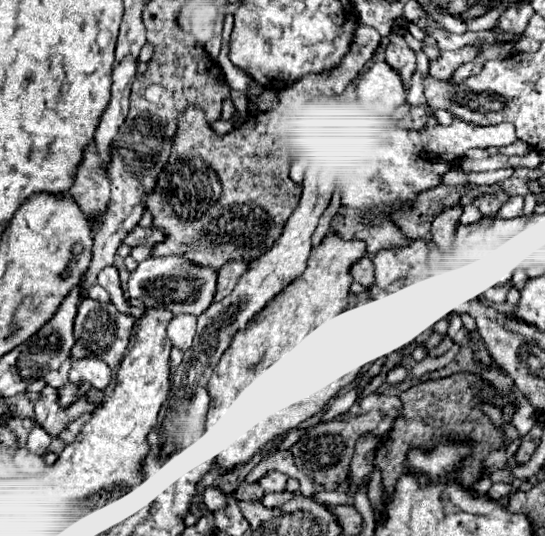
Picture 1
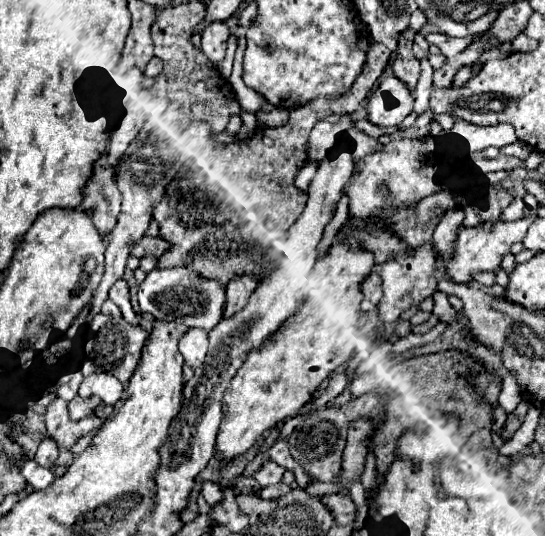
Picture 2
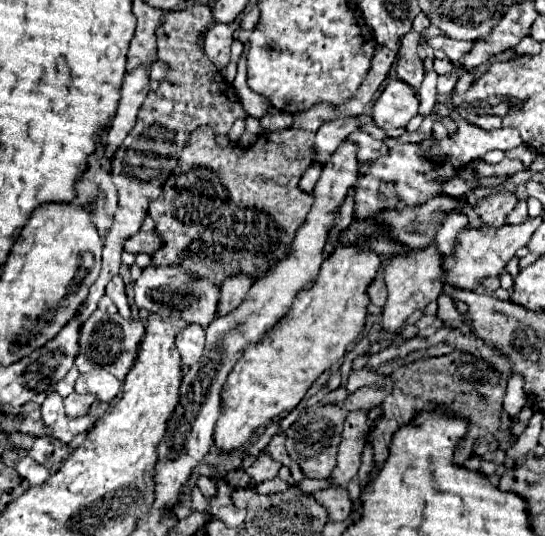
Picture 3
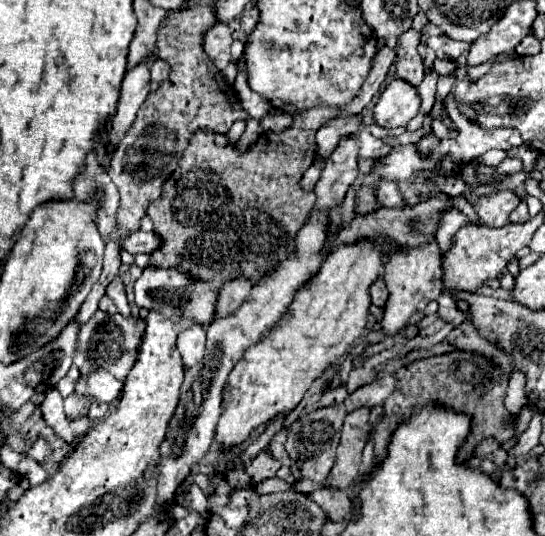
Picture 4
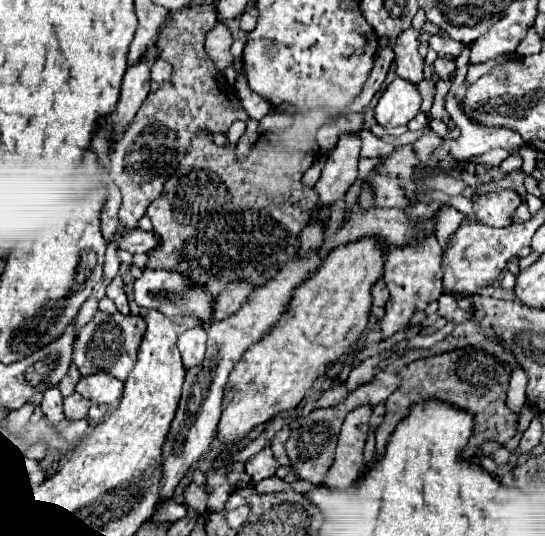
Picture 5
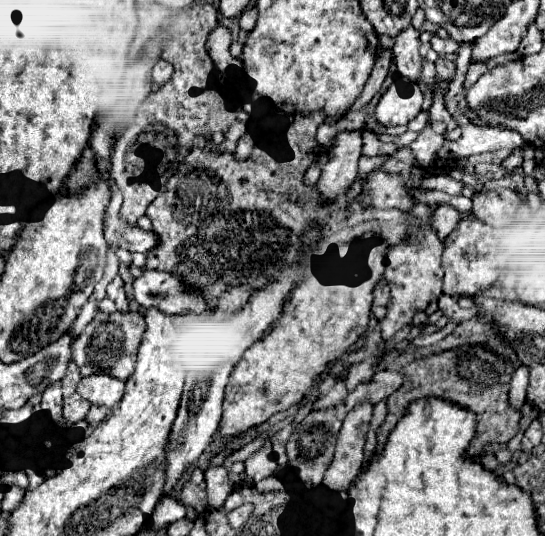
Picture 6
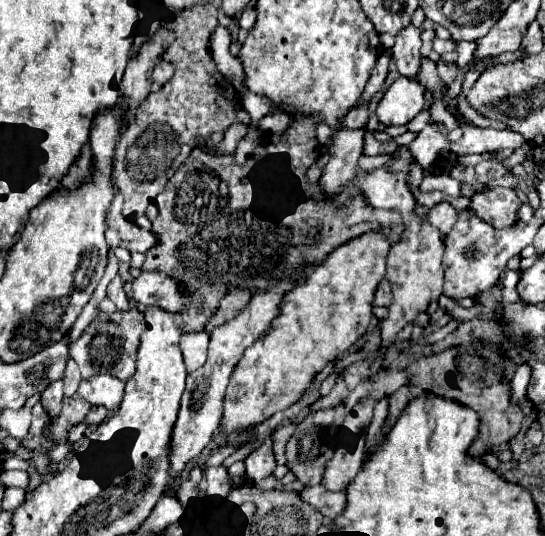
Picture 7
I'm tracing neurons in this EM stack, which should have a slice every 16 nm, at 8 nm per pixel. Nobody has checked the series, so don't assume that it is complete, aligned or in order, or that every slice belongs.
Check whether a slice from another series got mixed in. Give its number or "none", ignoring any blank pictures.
none

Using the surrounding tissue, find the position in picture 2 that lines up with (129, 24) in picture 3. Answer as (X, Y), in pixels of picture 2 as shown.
(125, 20)

